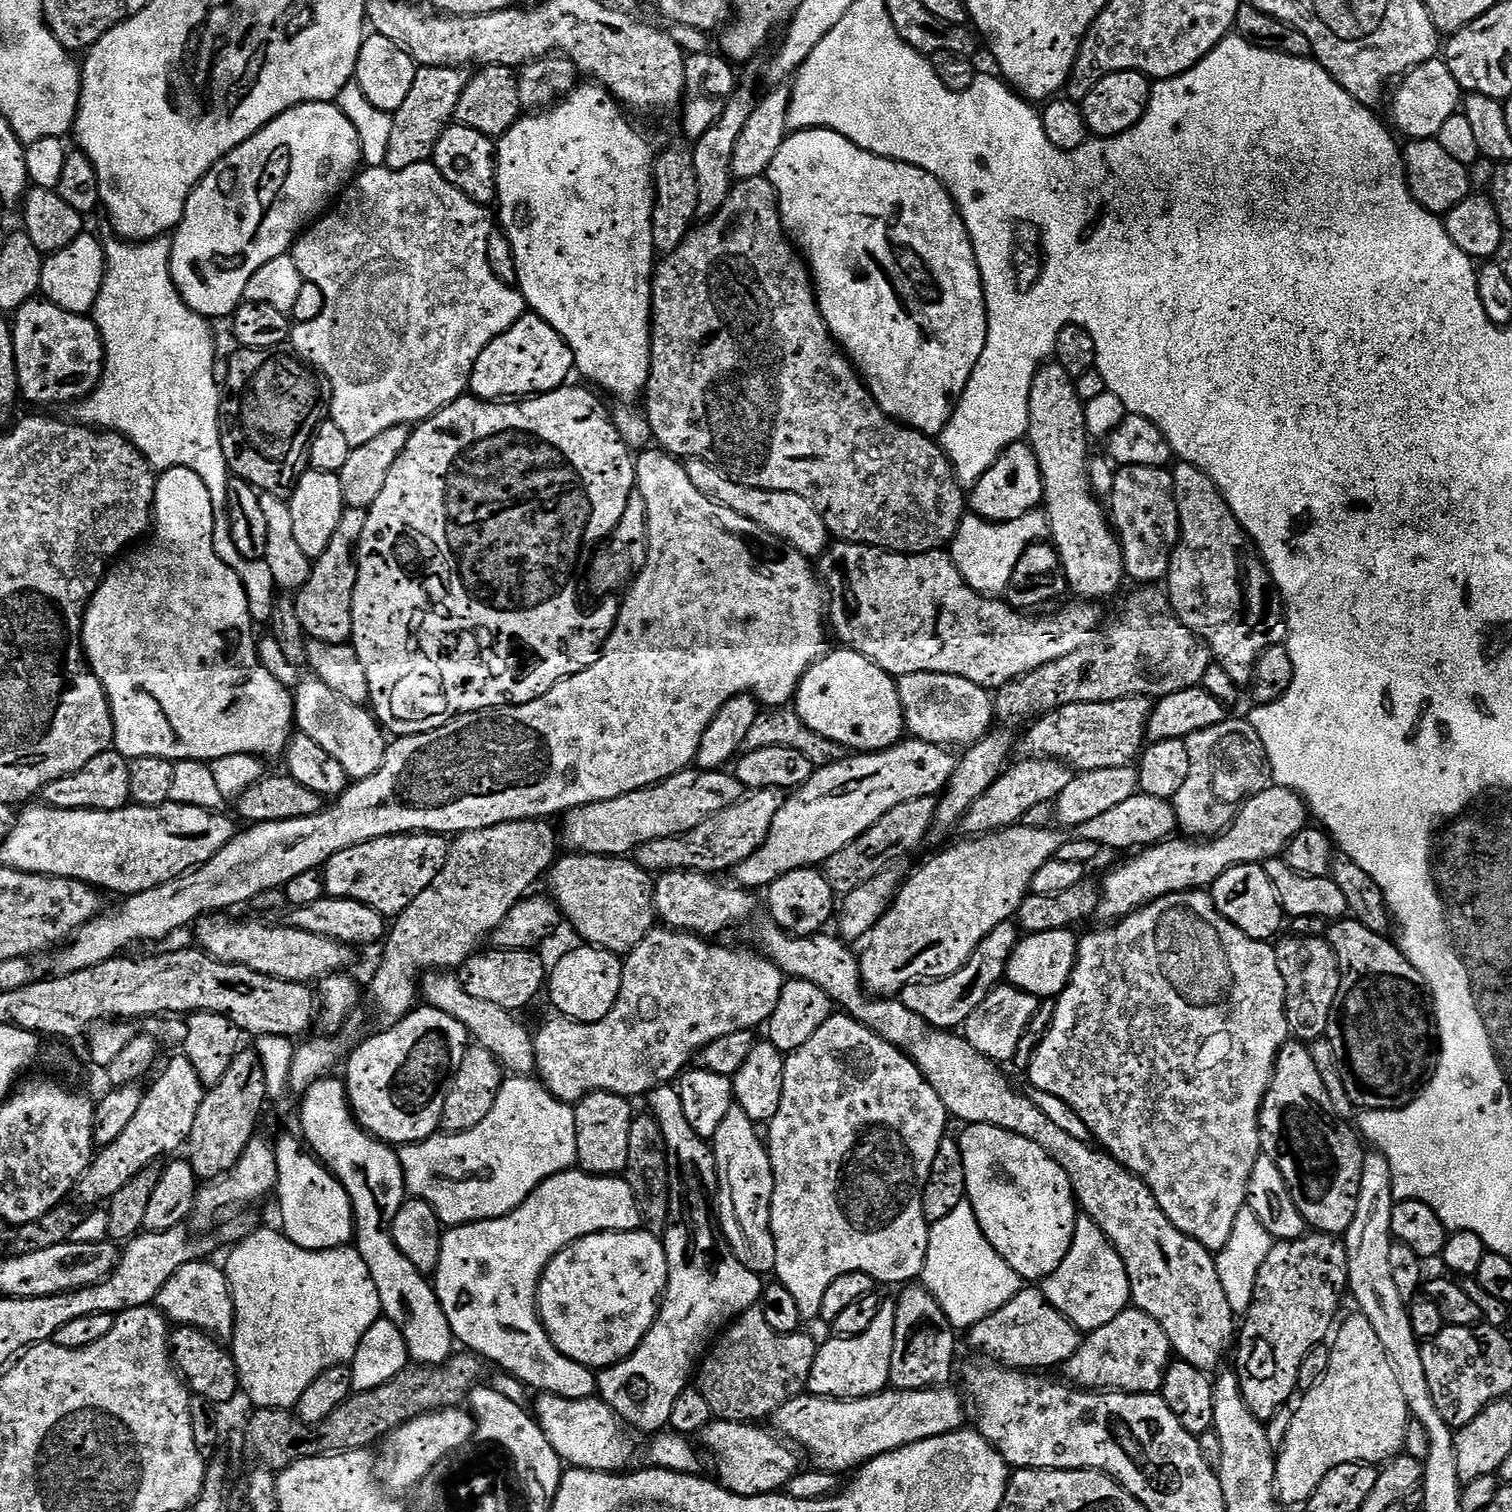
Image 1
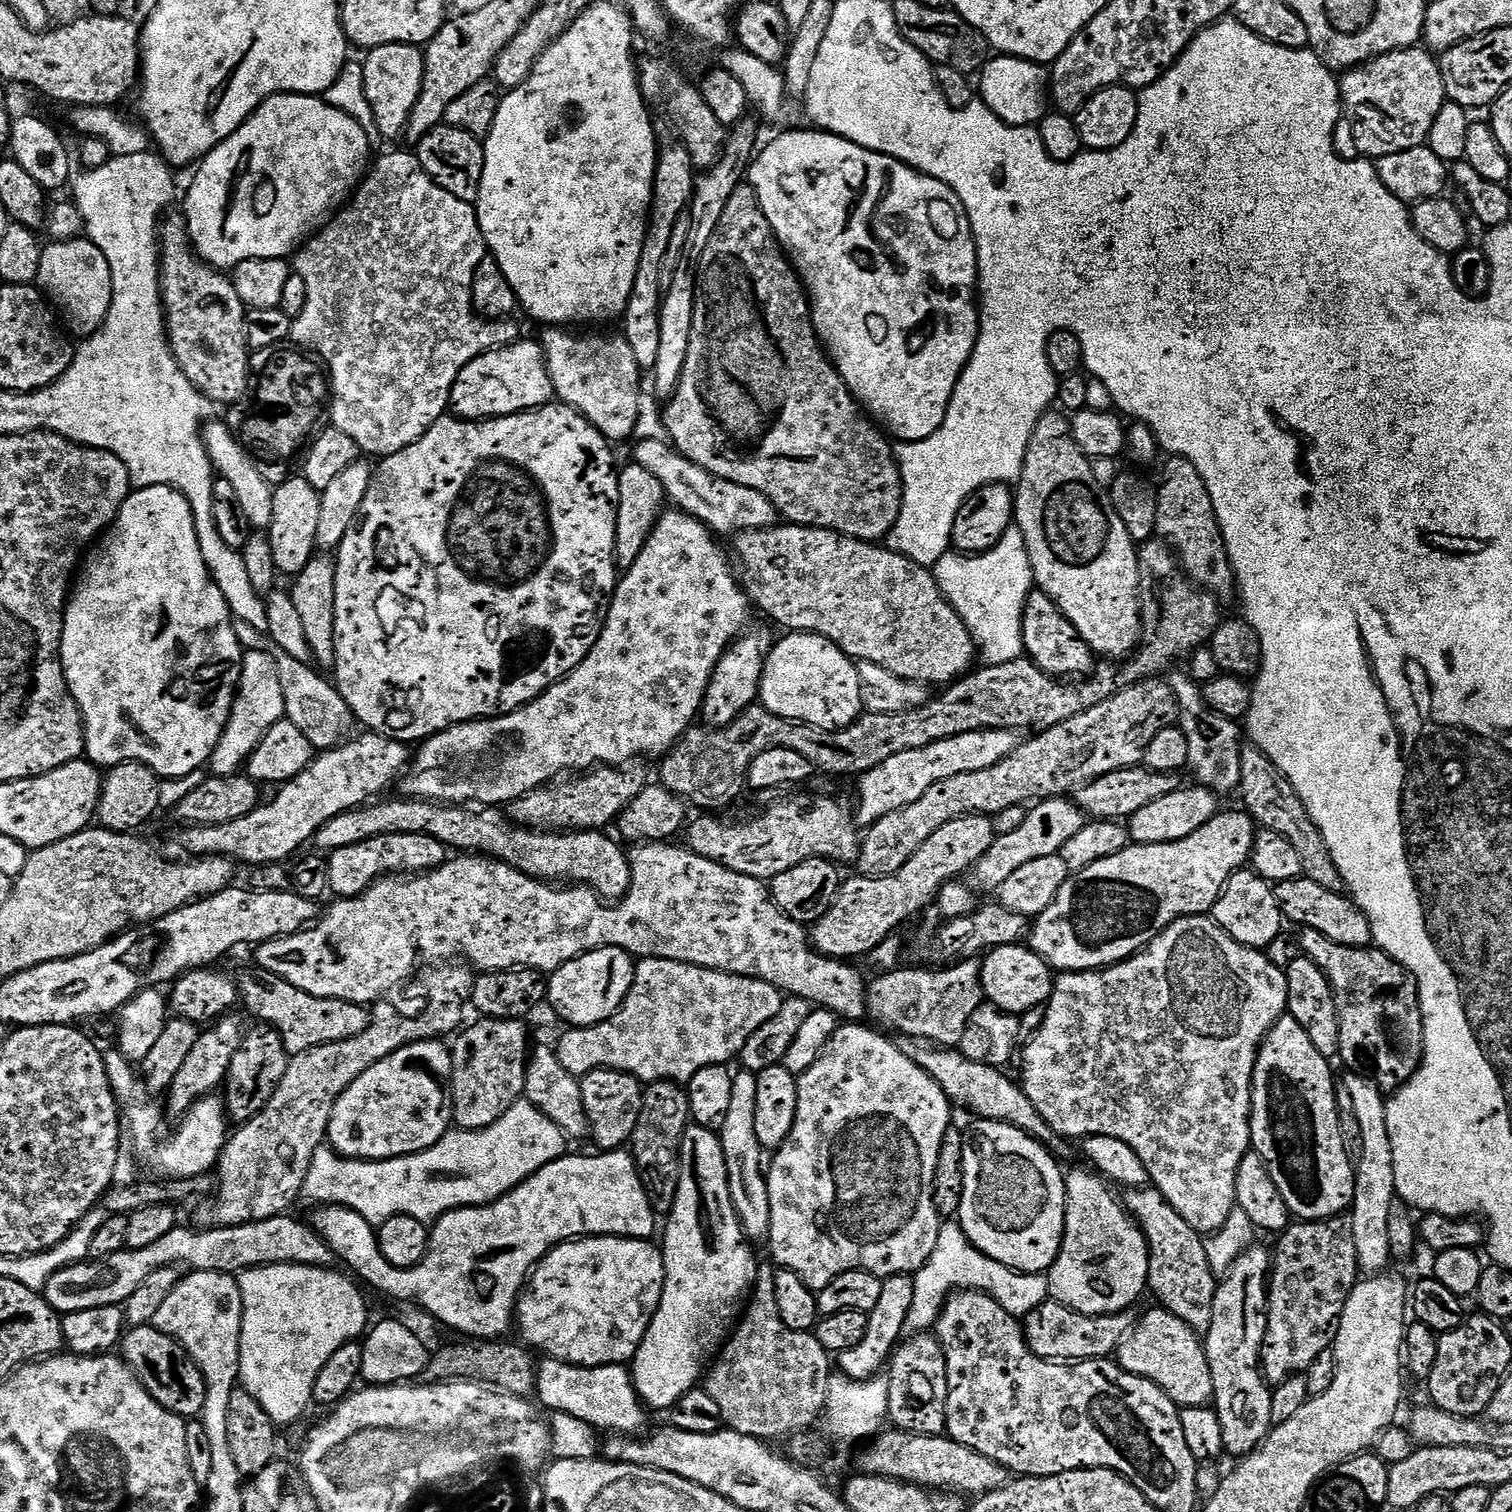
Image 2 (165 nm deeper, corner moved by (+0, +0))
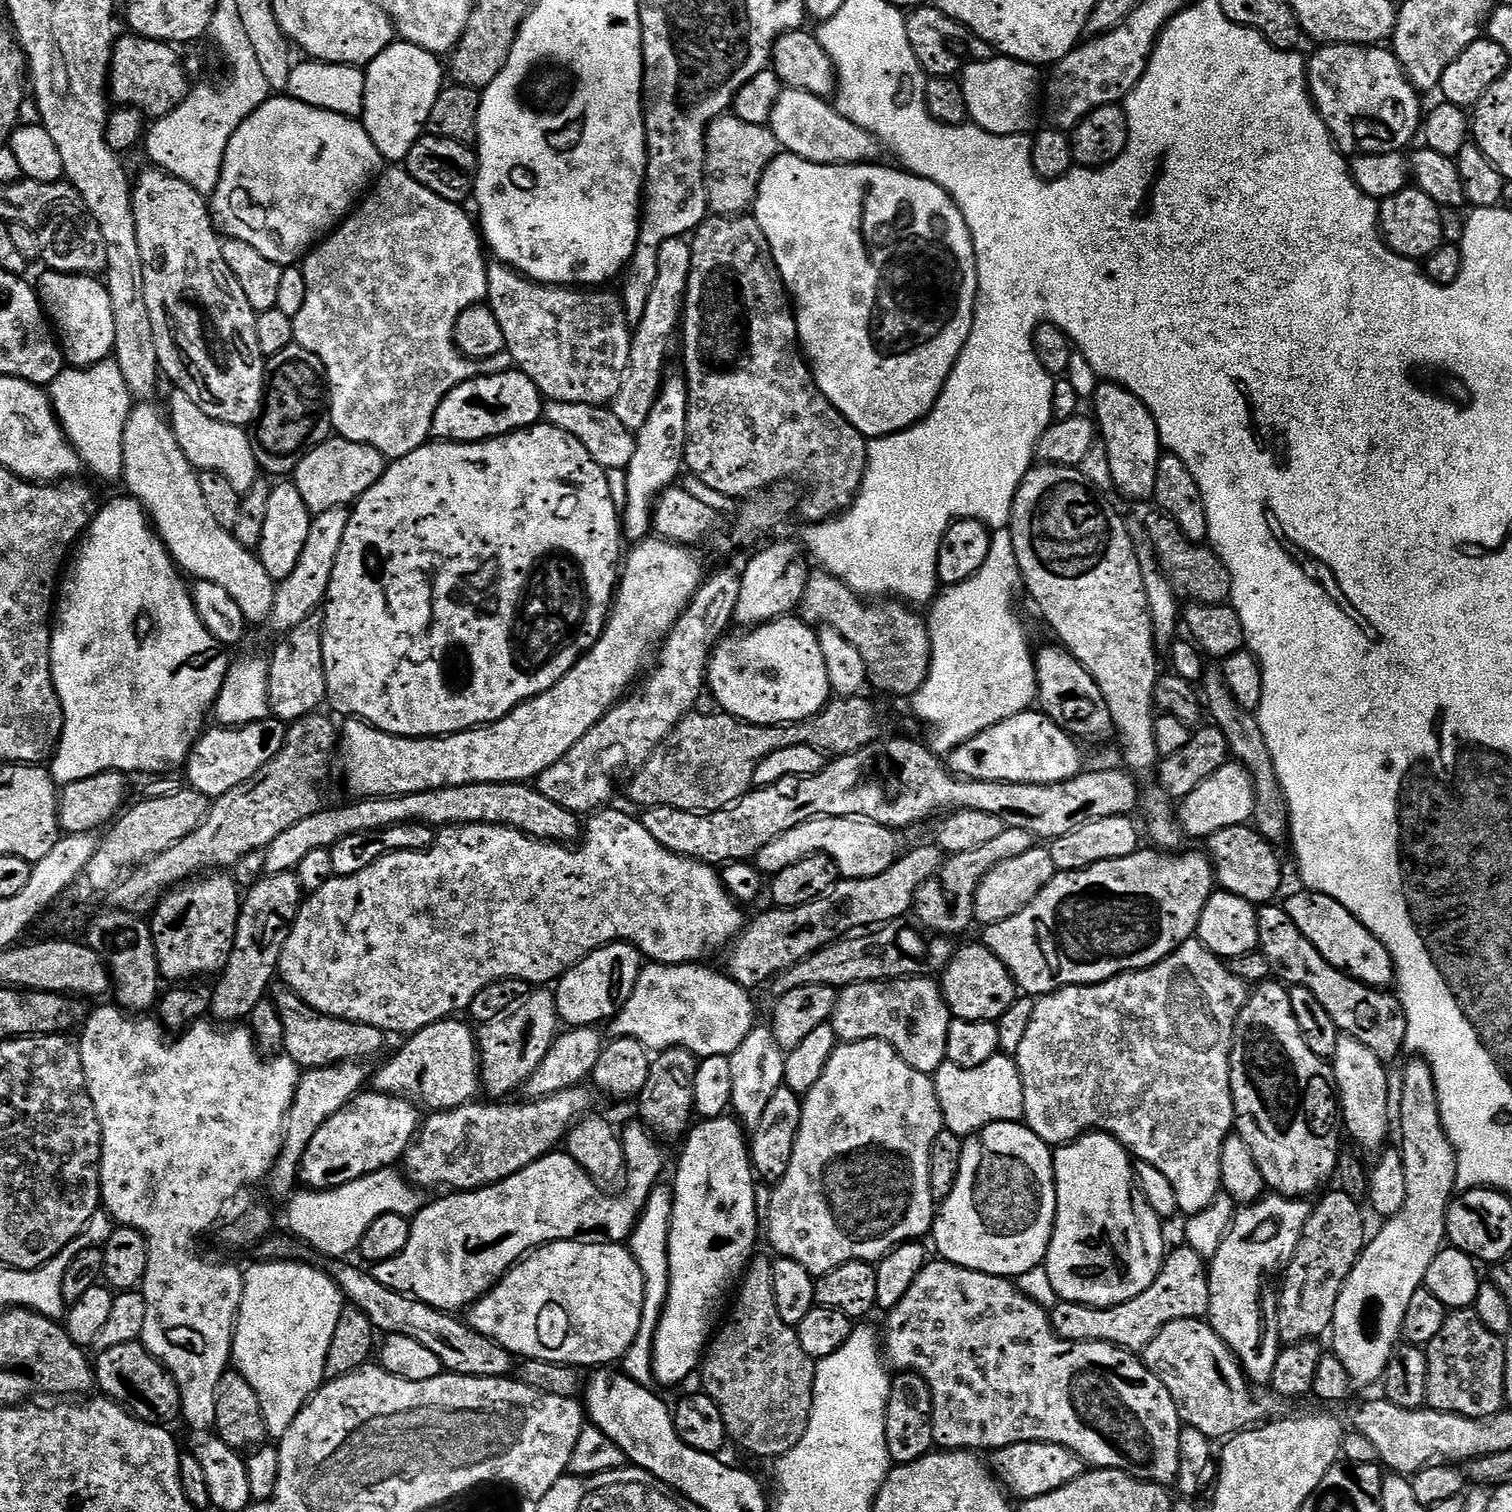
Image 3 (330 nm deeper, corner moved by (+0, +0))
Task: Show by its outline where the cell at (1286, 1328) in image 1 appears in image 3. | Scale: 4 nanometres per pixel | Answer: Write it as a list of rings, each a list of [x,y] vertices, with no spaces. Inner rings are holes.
[[[1339,1190],[1327,1192],[1309,1211],[1296,1253],[1282,1276],[1284,1289],[1280,1292],[1280,1309],[1275,1313],[1280,1326],[1281,1345],[1316,1340],[1331,1329],[1338,1294],[1342,1294],[1342,1286],[1364,1250],[1366,1235],[1361,1201]]]

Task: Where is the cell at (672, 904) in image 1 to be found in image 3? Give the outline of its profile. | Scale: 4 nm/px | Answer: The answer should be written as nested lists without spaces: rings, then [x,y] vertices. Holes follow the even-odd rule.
[[[612,806],[605,807],[589,819],[592,820],[589,824],[587,821],[582,832],[584,848],[576,848],[573,852],[563,843],[528,836],[516,828],[507,828],[505,824],[454,824],[450,828],[439,829],[436,843],[430,848],[418,852],[391,852],[358,874],[335,875],[330,882],[326,882],[326,886],[311,893],[300,905],[300,913],[292,924],[292,933],[280,959],[279,975],[282,980],[284,976],[288,983],[285,985],[316,1012],[378,1026],[385,1034],[411,1034],[439,1020],[455,1017],[463,1008],[464,1011],[471,1009],[474,998],[478,998],[481,990],[499,980],[525,980],[533,986],[551,985],[605,944],[635,944],[649,961],[657,964],[694,964],[703,961],[703,956],[714,955],[719,948],[727,949],[744,931],[746,916],[736,909],[737,901],[724,885],[721,873],[713,865],[672,852],[659,844],[650,830],[646,830],[643,819],[636,817],[635,820],[614,809]]]

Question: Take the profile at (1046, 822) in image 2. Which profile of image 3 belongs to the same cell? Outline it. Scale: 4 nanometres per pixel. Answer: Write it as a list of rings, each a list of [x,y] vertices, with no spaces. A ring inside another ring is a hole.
[[[1006,826],[1001,835],[978,846],[978,850],[966,850],[949,855],[940,871],[916,891],[914,916],[921,920],[919,923],[929,933],[956,938],[959,932],[966,931],[976,920],[974,900],[982,878],[986,878],[986,874],[990,874],[990,870],[994,870],[998,862],[1006,858],[1018,858],[1018,854],[1026,854],[1026,850],[1033,846],[1034,837],[1029,832]]]

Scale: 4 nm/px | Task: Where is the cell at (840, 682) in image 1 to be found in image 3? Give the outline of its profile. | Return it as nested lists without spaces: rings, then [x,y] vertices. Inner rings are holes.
[[[795,615],[781,616],[779,620],[772,620],[769,624],[759,624],[758,627],[751,629],[744,636],[732,636],[728,634],[717,643],[712,650],[712,658],[708,662],[708,678],[706,681],[707,687],[710,689],[710,696],[721,704],[723,711],[729,716],[737,716],[738,719],[744,720],[748,724],[793,724],[799,720],[809,720],[812,716],[817,716],[825,704],[828,703],[833,695],[832,687],[830,686],[830,678],[826,674],[826,658],[822,658],[822,646],[820,645],[820,637],[817,629],[811,624],[804,623],[803,619],[797,618]]]

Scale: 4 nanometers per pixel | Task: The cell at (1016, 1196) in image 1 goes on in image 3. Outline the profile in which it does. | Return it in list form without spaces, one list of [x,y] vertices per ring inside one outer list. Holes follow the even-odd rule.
[[[998,1122],[987,1124],[978,1132],[964,1140],[962,1150],[962,1166],[958,1174],[958,1182],[954,1182],[954,1190],[939,1205],[936,1219],[932,1221],[930,1240],[936,1243],[939,1259],[949,1260],[963,1268],[969,1268],[975,1272],[985,1272],[991,1276],[1003,1276],[1005,1278],[1018,1278],[1030,1270],[1041,1267],[1048,1259],[1048,1247],[1052,1241],[1052,1231],[1056,1221],[1056,1179],[1054,1178],[1054,1166],[1052,1165],[1053,1149],[1038,1134],[1034,1134],[1027,1123],[1024,1122]]]

